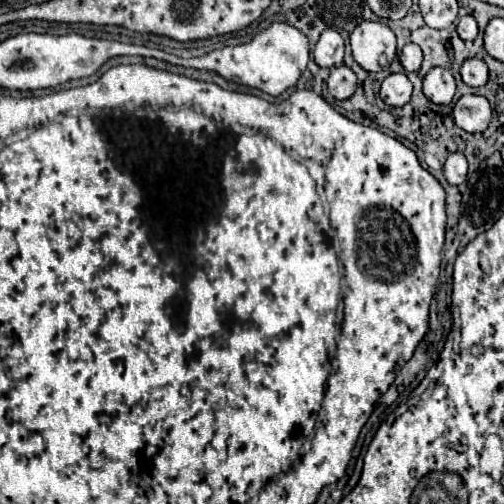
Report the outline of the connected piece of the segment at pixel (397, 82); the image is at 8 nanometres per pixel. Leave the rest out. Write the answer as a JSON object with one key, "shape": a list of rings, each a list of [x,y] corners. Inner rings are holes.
{"shape":[[[390,74],[380,88],[380,98],[388,106],[404,106],[412,96],[412,82],[406,74]]]}

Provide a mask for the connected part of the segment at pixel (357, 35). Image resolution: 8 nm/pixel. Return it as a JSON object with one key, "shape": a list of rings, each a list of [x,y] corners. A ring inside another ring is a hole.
{"shape":[[[362,22],[350,34],[354,60],[366,72],[390,68],[396,56],[396,36],[384,22]]]}

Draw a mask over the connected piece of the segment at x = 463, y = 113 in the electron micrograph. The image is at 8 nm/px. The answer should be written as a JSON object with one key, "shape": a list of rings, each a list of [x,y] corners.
{"shape":[[[462,96],[454,104],[454,122],[464,132],[484,132],[492,118],[490,102],[484,96]]]}

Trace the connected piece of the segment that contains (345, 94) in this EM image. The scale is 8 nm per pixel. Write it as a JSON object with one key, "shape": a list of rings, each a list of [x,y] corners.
{"shape":[[[346,66],[332,68],[330,78],[328,78],[328,92],[336,100],[350,98],[356,92],[356,74]]]}

